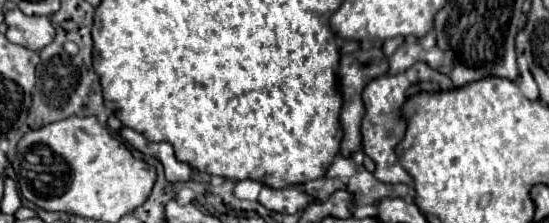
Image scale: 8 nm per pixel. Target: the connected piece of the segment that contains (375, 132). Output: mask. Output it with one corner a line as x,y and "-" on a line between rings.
416,62
406,72
378,76
364,88
362,100
364,100
365,115
364,120
362,120
362,152
368,158
374,160
374,164
376,164
374,176
380,182
386,182
386,184
398,184
398,182
412,184
412,176
398,162
396,148
404,140
404,132
406,132
406,126
408,126
404,116
402,116
402,104
406,100
406,90
412,84
420,82
420,80
450,80
450,78
442,76
438,70
430,68
426,62

